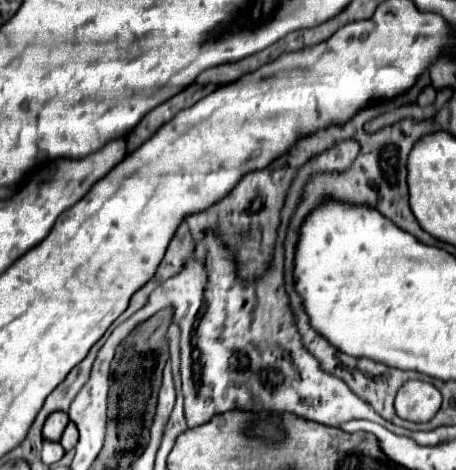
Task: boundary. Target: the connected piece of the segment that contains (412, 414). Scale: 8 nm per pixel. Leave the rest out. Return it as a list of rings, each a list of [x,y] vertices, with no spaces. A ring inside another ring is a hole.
[[[406,381],[396,395],[396,413],[402,419],[430,421],[440,407],[440,391],[426,381]]]

